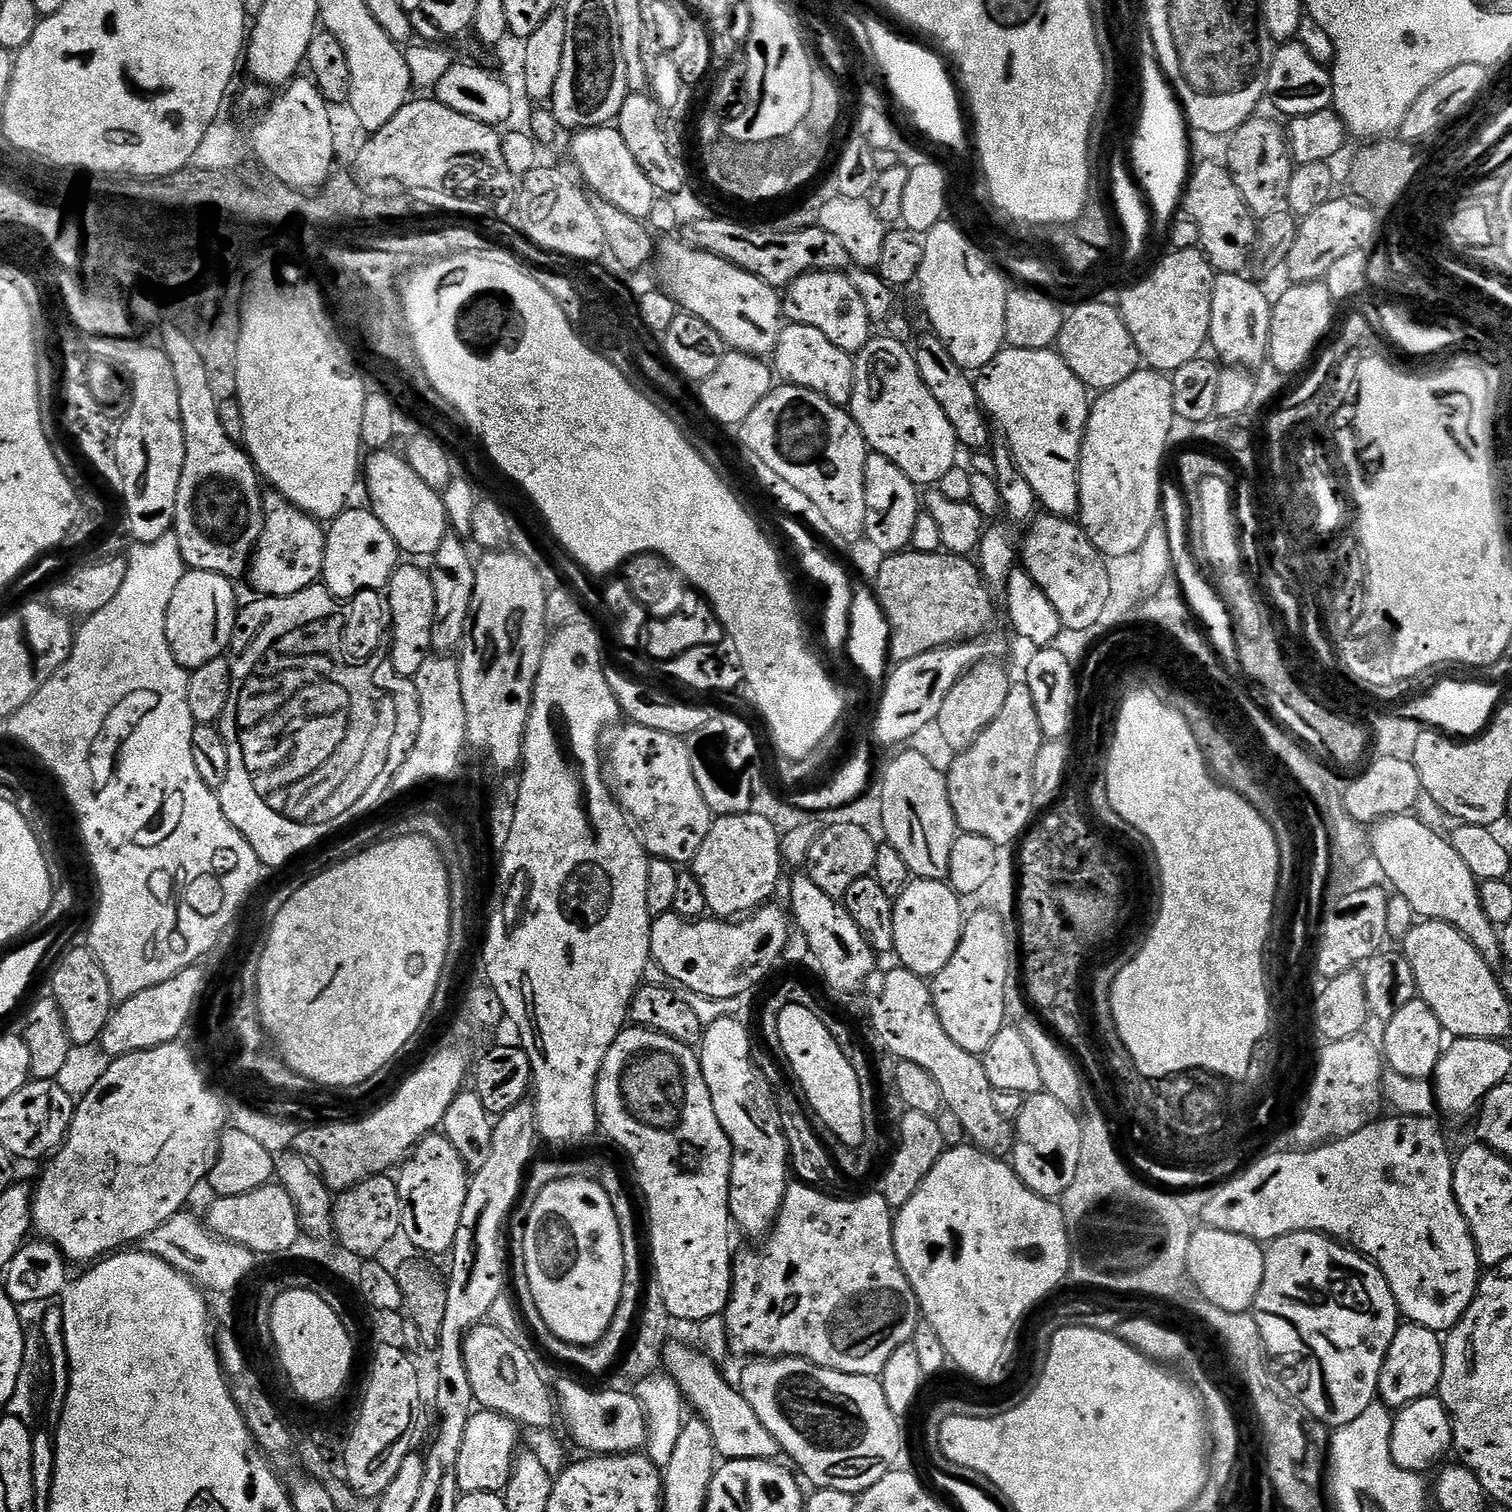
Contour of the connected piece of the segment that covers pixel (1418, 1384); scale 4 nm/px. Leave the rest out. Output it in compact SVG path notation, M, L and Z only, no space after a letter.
M1411 1322L1401 1323L1394 1334L1394 1342L1390 1342L1390 1350L1382 1366L1378 1382L1379 1403L1389 1410L1399 1410L1424 1396L1433 1395L1442 1382L1443 1365L1444 1342L1438 1333L1426 1326Z

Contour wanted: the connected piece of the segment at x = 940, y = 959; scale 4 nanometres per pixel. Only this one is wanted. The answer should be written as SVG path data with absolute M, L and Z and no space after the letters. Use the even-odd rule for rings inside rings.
M913 879L894 900L894 956L915 976L937 976L954 958L966 919L961 897L951 884L942 880Z

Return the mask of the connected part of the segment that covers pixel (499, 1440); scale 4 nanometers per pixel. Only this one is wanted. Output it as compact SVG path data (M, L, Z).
M487 1410L473 1411L466 1426L466 1438L462 1438L462 1455L458 1457L458 1486L461 1493L503 1493L518 1463L518 1453L521 1451L519 1431L521 1429L516 1421L506 1416Z

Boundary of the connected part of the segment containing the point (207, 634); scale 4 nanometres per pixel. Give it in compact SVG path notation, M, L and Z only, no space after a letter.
M206 570L185 571L184 577L178 582L166 614L166 638L174 658L185 670L206 666L206 662L229 651L232 637L237 633L238 603L232 588L235 588L233 581Z

